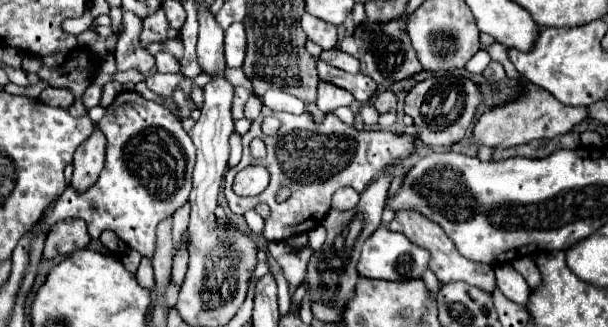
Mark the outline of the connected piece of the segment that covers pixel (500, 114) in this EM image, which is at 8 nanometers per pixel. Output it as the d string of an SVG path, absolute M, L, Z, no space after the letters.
M520 78L526 86L526 92L522 98L518 98L512 104L504 104L498 108L492 108L480 116L480 120L474 126L472 142L476 146L490 146L490 148L510 148L516 144L528 144L530 140L542 140L542 138L554 138L560 134L568 134L574 124L580 124L586 118L586 108L572 108L562 102L558 102L550 92L536 88L528 84L524 78Z

